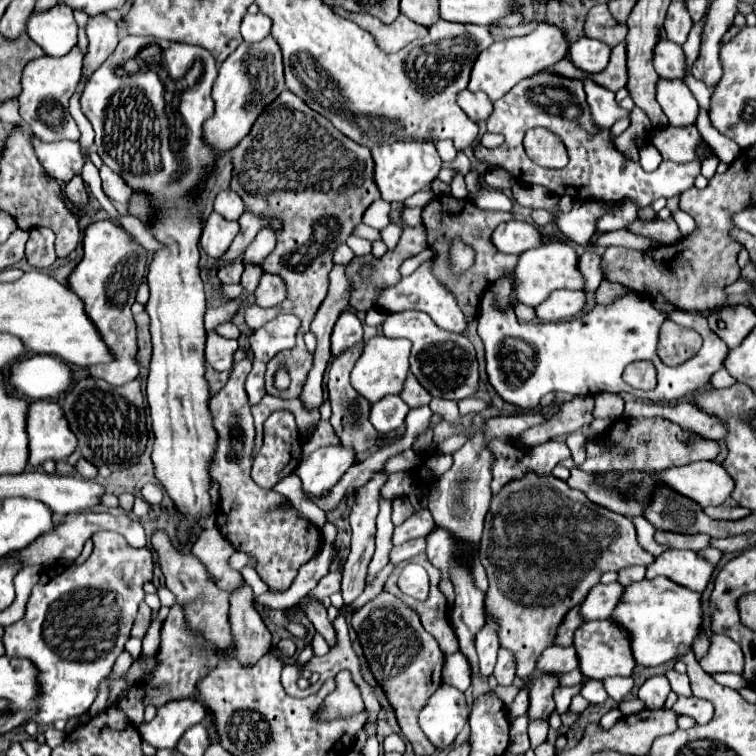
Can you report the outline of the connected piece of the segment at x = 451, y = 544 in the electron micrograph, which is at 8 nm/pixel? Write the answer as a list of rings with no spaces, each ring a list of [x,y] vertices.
[[[434,529],[430,535],[428,535],[428,547],[426,547],[426,555],[430,559],[430,563],[434,567],[438,567],[442,571],[442,581],[440,581],[440,589],[442,593],[446,595],[448,603],[454,601],[454,587],[448,579],[448,571],[450,571],[450,559],[454,553],[460,551],[460,545],[458,541],[454,541],[454,537],[444,531],[444,529]]]

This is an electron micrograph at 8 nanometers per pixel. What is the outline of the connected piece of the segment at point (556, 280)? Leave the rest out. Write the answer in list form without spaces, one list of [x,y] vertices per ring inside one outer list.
[[[552,243],[552,245],[542,245],[540,249],[530,249],[524,251],[524,255],[518,261],[516,267],[516,295],[524,305],[540,305],[544,299],[548,299],[548,295],[556,289],[584,289],[584,277],[580,273],[580,269],[576,269],[578,265],[578,253],[566,245],[566,243]]]

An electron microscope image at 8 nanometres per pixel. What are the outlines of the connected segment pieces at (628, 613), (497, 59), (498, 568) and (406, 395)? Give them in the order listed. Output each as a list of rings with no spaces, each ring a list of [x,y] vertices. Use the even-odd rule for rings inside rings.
[[[656,577],[652,581],[644,579],[644,581],[638,581],[638,583],[632,583],[626,587],[626,591],[610,619],[616,621],[620,627],[624,627],[630,633],[632,651],[634,651],[634,659],[638,665],[656,667],[656,665],[664,665],[664,663],[674,663],[682,653],[692,651],[694,641],[702,631],[702,593],[676,585],[668,577]]]
[[[542,21],[536,25],[536,29],[532,33],[528,33],[524,37],[498,39],[488,49],[484,49],[472,67],[468,89],[484,91],[490,97],[490,101],[498,101],[518,81],[532,77],[538,71],[542,71],[544,67],[550,67],[550,65],[558,63],[560,59],[564,59],[568,55],[568,49],[570,49],[570,43],[566,39],[566,31],[562,31],[560,27],[556,27],[552,23]]]
[[[524,473],[520,481],[510,481],[492,497],[490,509],[486,513],[480,563],[484,565],[490,589],[486,593],[486,613],[500,621],[500,645],[516,657],[516,673],[528,679],[536,669],[536,659],[546,647],[552,647],[552,637],[556,637],[556,625],[564,621],[566,613],[584,601],[588,589],[596,585],[606,571],[620,571],[632,565],[648,567],[654,561],[636,541],[636,529],[632,521],[624,515],[612,513],[584,497],[578,489],[560,485],[554,475]]]
[[[410,373],[406,383],[404,383],[404,391],[400,393],[400,397],[410,405],[410,407],[420,407],[420,405],[428,405],[432,401],[432,395],[416,381],[416,377]]]

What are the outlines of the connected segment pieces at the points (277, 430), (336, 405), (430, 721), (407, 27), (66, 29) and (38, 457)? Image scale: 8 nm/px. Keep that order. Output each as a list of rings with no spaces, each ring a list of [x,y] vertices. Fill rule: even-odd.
[[[274,411],[264,421],[264,443],[256,455],[252,467],[252,479],[264,489],[272,489],[278,481],[282,481],[286,475],[290,475],[296,469],[296,465],[300,463],[300,455],[302,455],[302,445],[294,423],[294,415],[290,411]]]
[[[364,343],[356,345],[356,349],[348,349],[348,353],[340,353],[340,357],[334,357],[330,371],[328,371],[328,393],[330,393],[330,403],[332,403],[330,423],[336,431],[336,435],[340,437],[342,445],[352,447],[358,455],[366,453],[370,447],[374,447],[378,443],[378,433],[376,433],[374,425],[368,421],[370,401],[366,397],[360,397],[360,393],[356,393],[356,389],[352,389],[352,385],[350,385],[350,371],[352,371],[354,363],[358,361],[362,349],[364,349]]]
[[[442,683],[420,711],[420,727],[436,747],[448,747],[468,721],[468,705],[464,693]]]
[[[332,7],[332,11],[336,11],[340,17],[352,19],[356,25],[360,25],[362,29],[372,33],[376,37],[380,49],[386,53],[396,53],[402,47],[406,47],[410,41],[424,37],[428,33],[426,27],[408,21],[408,17],[404,17],[404,15],[400,15],[394,23],[386,25],[368,13],[346,13],[346,9],[342,9],[342,7]]]
[[[64,5],[30,15],[26,33],[52,57],[64,57],[64,53],[78,43],[78,25],[74,21],[74,13]]]
[[[34,401],[28,411],[30,465],[40,467],[44,461],[66,459],[76,449],[76,435],[68,429],[68,421],[58,401]]]

